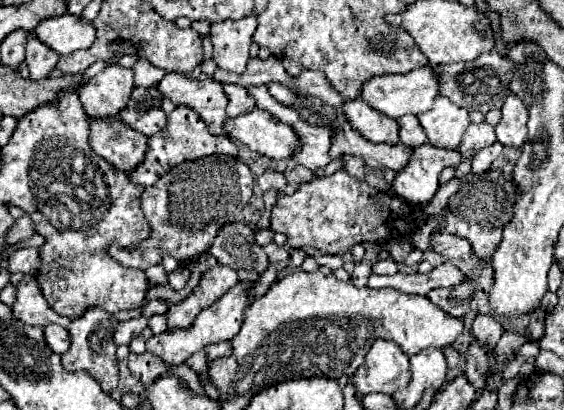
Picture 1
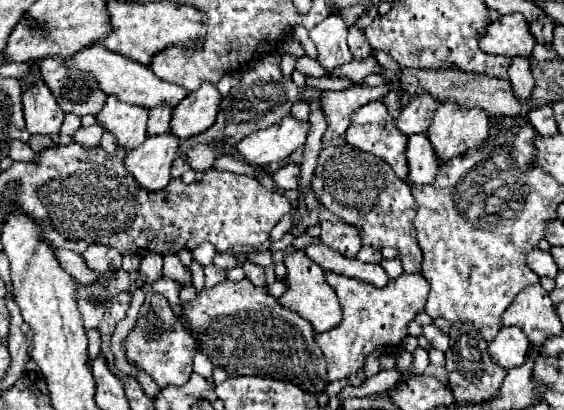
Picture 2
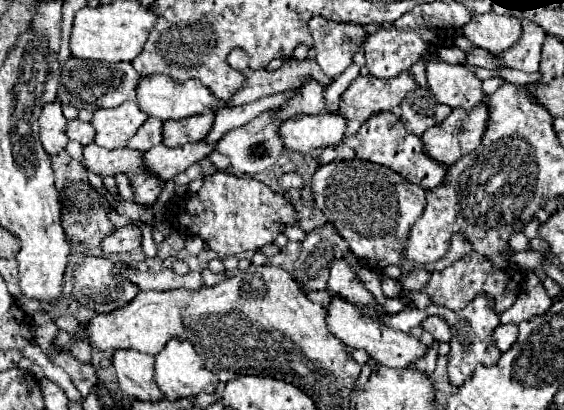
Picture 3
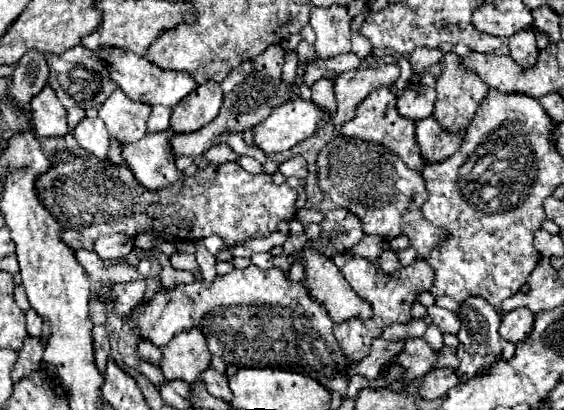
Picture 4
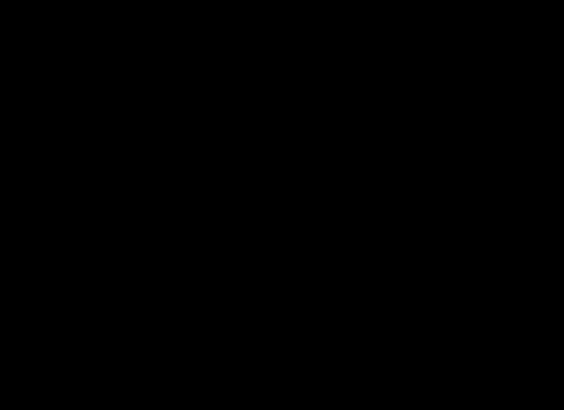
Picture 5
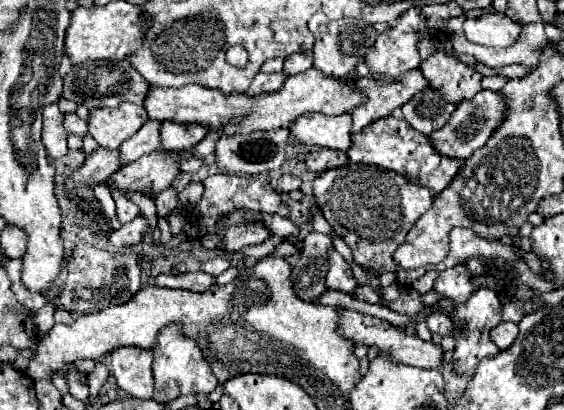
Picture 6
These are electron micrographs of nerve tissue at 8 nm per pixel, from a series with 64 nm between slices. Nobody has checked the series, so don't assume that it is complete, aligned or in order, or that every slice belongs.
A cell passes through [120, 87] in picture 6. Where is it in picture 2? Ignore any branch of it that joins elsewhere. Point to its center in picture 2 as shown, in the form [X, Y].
[75, 93]

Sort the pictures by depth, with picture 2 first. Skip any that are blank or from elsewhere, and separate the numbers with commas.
2, 4, 1, 3, 6

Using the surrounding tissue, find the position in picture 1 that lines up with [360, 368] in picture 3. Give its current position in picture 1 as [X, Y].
[203, 368]

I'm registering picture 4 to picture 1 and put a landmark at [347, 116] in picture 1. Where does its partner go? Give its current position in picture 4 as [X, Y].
[219, 107]

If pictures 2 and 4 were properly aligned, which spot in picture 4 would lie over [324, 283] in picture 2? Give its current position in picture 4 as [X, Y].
[332, 271]

